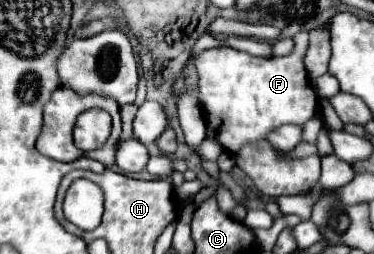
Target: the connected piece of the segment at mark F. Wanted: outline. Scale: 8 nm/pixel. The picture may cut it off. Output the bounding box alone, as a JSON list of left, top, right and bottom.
[192,32,318,154]

